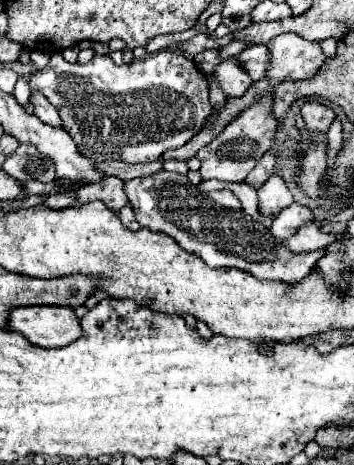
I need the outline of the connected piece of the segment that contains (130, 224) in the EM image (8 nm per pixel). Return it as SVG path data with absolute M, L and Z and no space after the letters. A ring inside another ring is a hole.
M126 204L118 210L118 218L122 220L122 224L128 228L128 230L140 230L136 218L134 218L134 210L132 210L132 204Z

